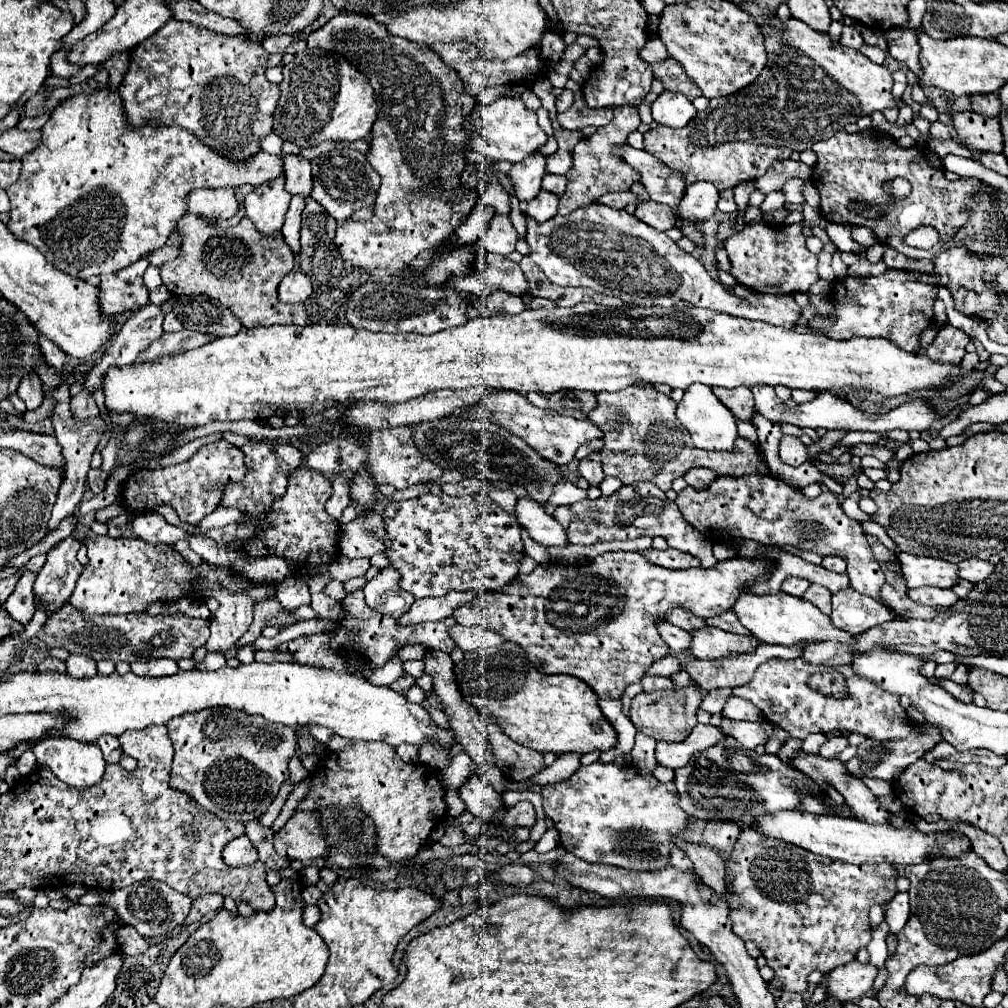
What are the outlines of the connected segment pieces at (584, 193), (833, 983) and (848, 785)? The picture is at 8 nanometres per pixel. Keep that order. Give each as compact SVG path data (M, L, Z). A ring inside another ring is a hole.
M626 105L626 107L614 107L614 119L610 127L598 127L594 135L584 137L572 153L572 169L566 173L568 185L564 195L560 197L558 205L558 215L570 215L572 211L586 207L594 203L598 197L610 191L628 191L634 183L640 183L640 173L634 171L624 157L620 157L616 151L612 151L614 145L626 145L626 139L632 131L636 131L640 125L638 117L638 107L636 105Z
M858 961L836 967L834 971L828 973L826 993L828 993L828 997L838 999L840 1003L856 1001L872 989L876 973L878 971L870 963L862 965Z
M800 753L794 761L794 767L798 767L798 771L802 771L804 775L808 775L810 779L814 779L822 791L826 791L826 785L832 785L838 793L842 793L852 817L856 819L862 819L866 823L890 823L890 813L886 811L886 807L878 801L878 797L854 775L848 773L846 765L840 761L840 759L834 759L834 761L828 761L828 759L822 759L820 755L806 755L806 753Z

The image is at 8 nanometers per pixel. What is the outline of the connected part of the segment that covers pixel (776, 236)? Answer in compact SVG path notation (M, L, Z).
M746 225L744 231L734 233L726 239L726 253L730 259L730 275L736 283L756 291L756 293L806 293L808 287L818 281L816 255L804 245L802 225Z

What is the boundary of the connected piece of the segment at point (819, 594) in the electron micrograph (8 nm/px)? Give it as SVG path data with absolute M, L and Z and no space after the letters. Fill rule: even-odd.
M810 585L806 589L806 593L802 595L802 599L816 605L824 615L830 615L830 597L832 597L832 593L822 585Z

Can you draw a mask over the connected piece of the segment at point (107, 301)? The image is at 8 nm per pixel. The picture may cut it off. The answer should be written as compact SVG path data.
M140 259L138 263L124 267L114 275L100 277L100 307L104 315L136 311L148 303L148 287L142 281L148 265L148 259Z

